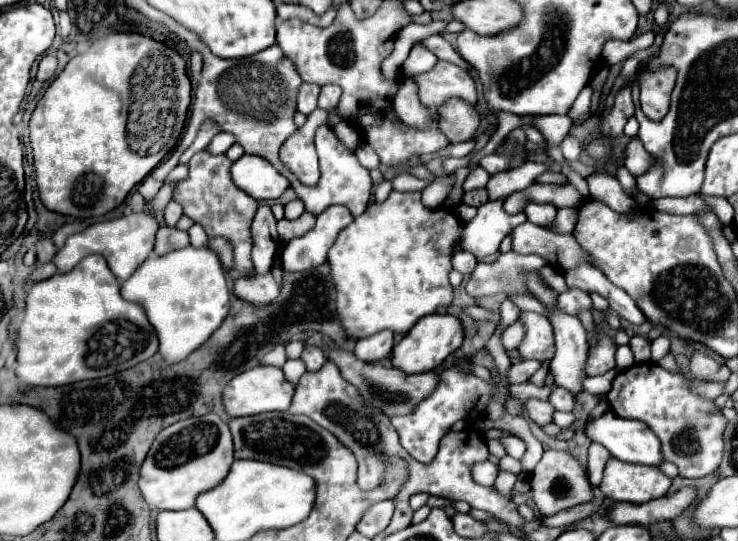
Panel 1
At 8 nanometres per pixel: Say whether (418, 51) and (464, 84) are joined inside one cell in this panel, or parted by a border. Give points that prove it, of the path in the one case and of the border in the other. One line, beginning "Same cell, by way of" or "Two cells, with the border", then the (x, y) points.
Two cells, with the border (412, 77), (431, 71), (436, 66), (436, 63), (439, 60)

